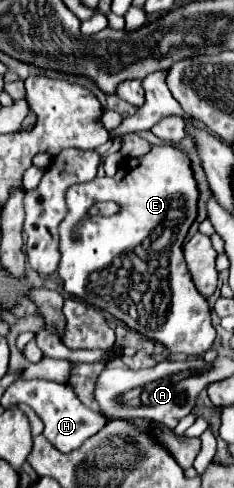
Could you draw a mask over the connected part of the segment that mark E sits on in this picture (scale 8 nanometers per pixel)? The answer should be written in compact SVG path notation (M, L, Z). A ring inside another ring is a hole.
M154 146L142 158L126 158L122 168L118 168L114 178L94 178L84 184L74 184L66 192L68 216L60 222L60 266L58 274L62 278L64 290L86 304L110 312L114 318L122 320L128 328L148 336L150 340L160 342L168 354L204 354L212 348L216 338L216 328L212 326L210 306L204 296L194 286L192 274L186 268L182 244L196 218L196 200L198 190L190 170L188 158L174 146ZM98 200L114 200L126 206L126 212L116 216L92 217L88 208ZM76 232L77 238L72 238Z

